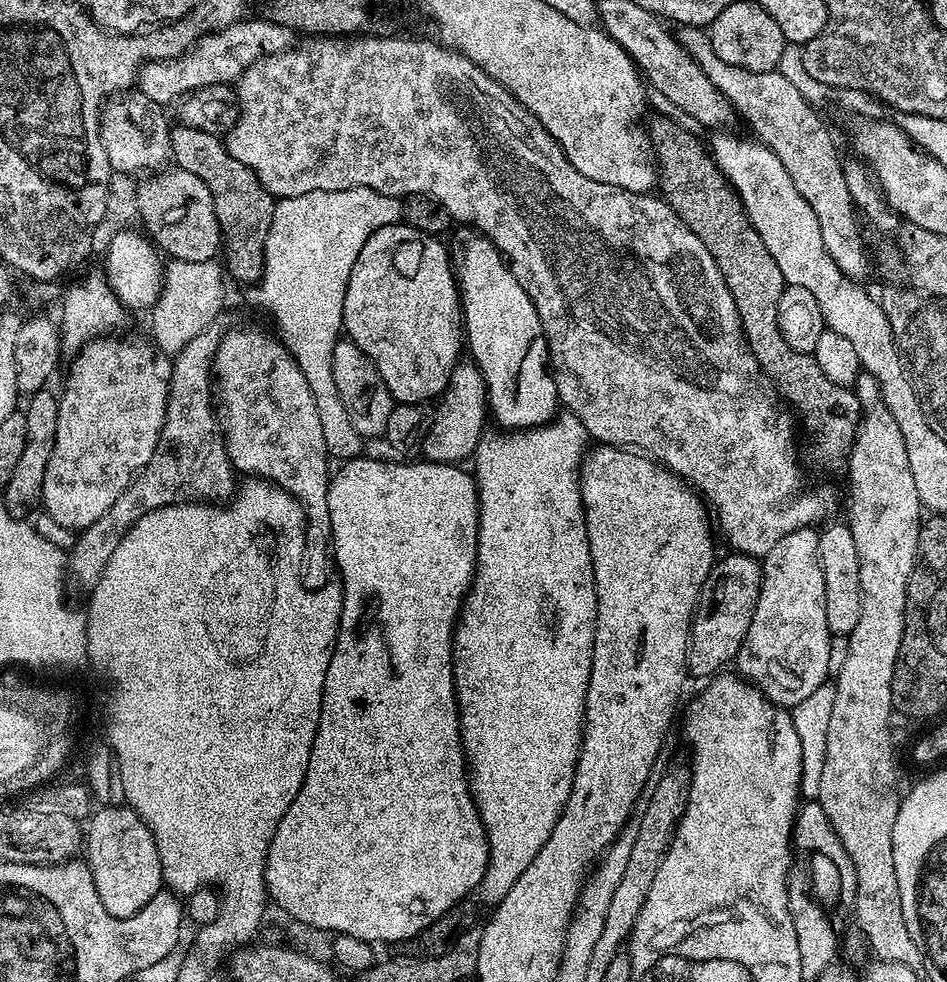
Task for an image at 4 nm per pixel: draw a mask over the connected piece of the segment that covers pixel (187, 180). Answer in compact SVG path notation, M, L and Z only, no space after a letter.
M175 166L165 167L149 175L136 188L136 212L144 223L143 231L165 257L182 262L216 260L222 248L218 218L214 214L214 198L190 170Z

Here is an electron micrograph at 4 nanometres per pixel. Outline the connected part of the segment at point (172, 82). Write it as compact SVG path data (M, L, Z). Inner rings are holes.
M245 18L220 32L203 36L177 60L152 60L144 65L138 77L138 90L146 94L148 100L158 102L161 106L172 103L175 105L181 98L199 88L209 88L215 84L231 85L239 81L244 69L250 67L254 61L285 51L293 43L292 39L294 33L291 28L263 18Z

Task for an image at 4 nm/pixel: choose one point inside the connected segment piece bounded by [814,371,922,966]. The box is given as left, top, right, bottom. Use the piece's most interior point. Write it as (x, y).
(858, 791)

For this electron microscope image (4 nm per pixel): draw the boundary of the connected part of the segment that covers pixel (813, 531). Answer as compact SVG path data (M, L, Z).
M815 527L799 528L786 534L786 538L782 538L782 542L776 543L774 550L762 558L764 577L758 606L754 610L754 618L750 618L750 630L746 630L746 638L734 661L735 671L779 708L795 708L802 698L814 694L814 690L825 684L830 676L830 646L834 634L826 626L826 582L822 578L819 541L820 532Z

